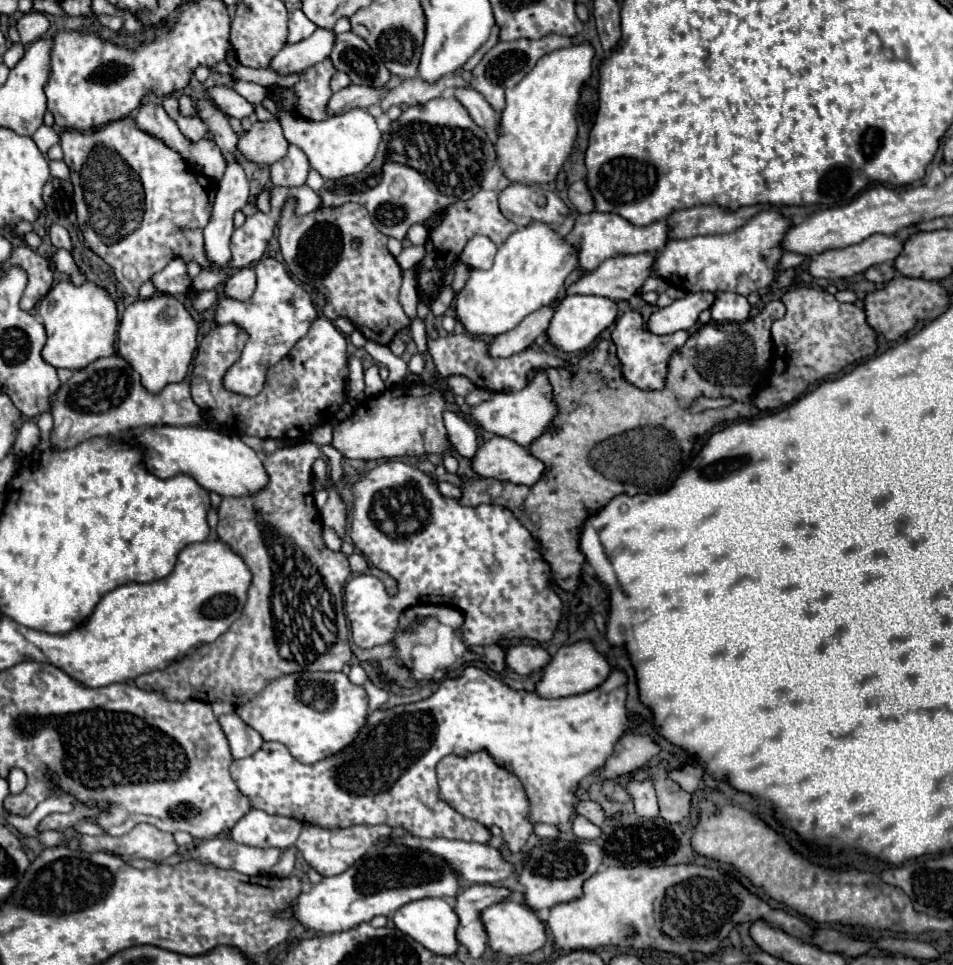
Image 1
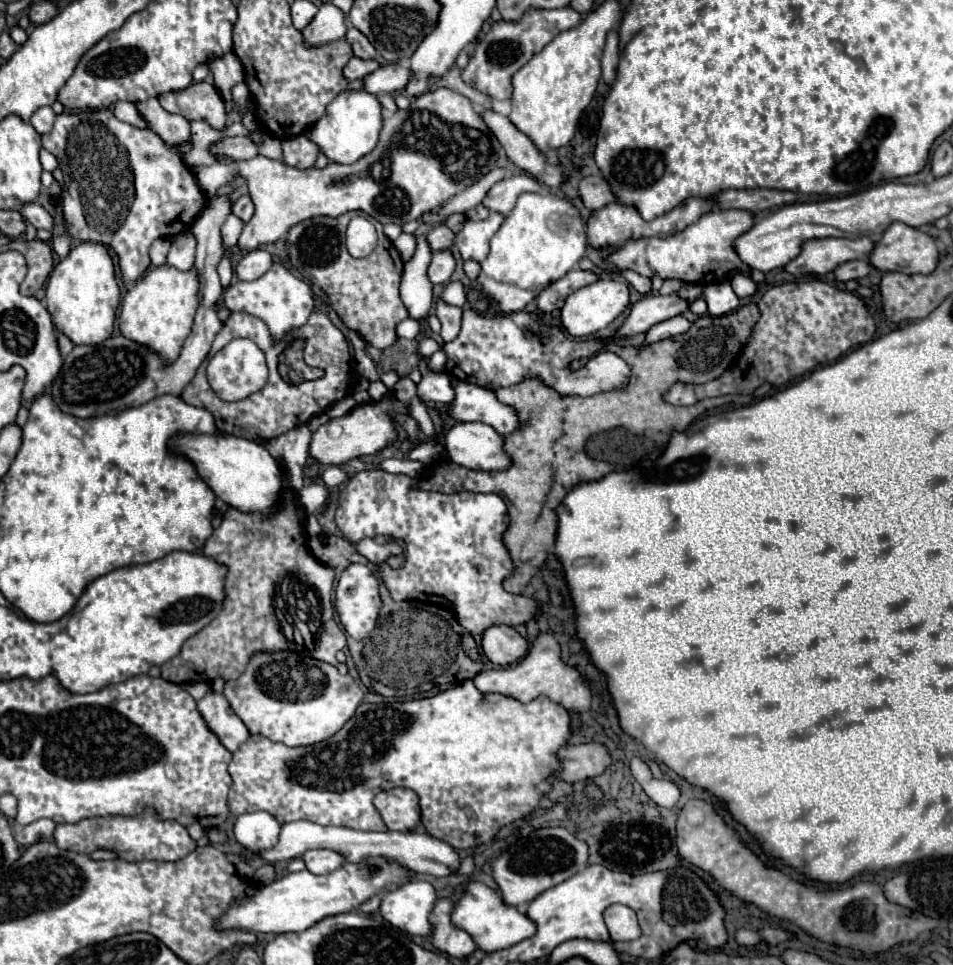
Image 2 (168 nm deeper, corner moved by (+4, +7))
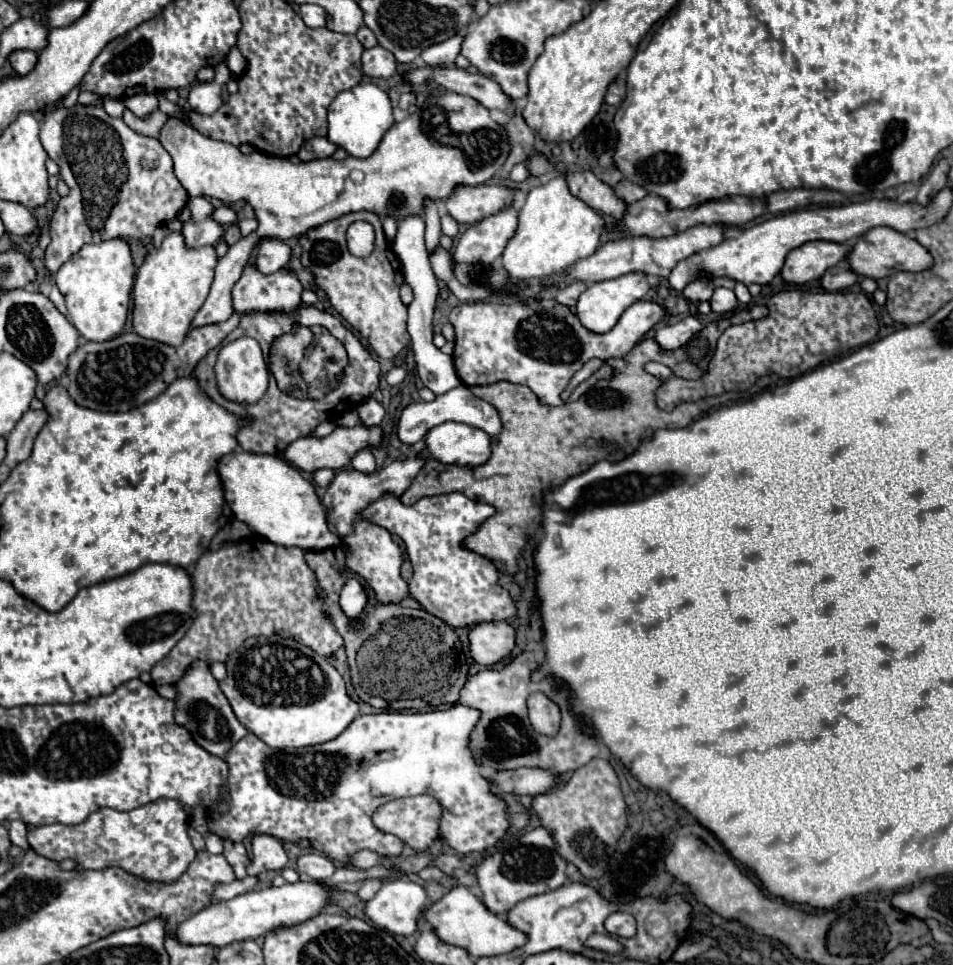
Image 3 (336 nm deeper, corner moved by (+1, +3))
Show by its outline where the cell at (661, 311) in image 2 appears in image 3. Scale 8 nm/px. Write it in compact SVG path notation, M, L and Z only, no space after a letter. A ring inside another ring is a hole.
M529 297L527 301L513 303L463 303L457 305L449 313L449 323L455 329L455 369L465 385L491 385L495 381L511 381L519 385L527 385L539 399L541 405L561 405L561 393L567 387L569 379L575 371L579 371L589 359L611 359L625 357L641 337L655 327L655 323L665 315L665 309L659 303L637 301L639 305L631 305L623 311L617 325L607 333L591 333L579 321L579 317L567 307L557 303L553 297Z

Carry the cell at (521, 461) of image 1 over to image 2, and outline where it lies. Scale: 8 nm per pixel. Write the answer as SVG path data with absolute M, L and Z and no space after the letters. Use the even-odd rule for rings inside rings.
M458 423L446 433L448 457L476 471L504 471L512 465L504 451L504 439L484 423Z

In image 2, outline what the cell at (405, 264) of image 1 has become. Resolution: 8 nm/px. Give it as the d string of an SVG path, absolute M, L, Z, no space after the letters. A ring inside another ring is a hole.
M438 225L426 235L426 241L428 241L432 251L438 251L438 249L450 247L452 245L452 237L454 237L454 233L446 225Z

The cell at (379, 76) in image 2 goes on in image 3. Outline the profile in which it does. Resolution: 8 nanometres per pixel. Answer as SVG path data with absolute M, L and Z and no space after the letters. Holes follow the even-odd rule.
M419 67L419 69L413 69L407 75L407 79L409 79L409 83L423 83L423 81L433 79L449 91L475 97L487 109L499 109L507 117L515 115L515 101L509 99L495 81L491 81L489 77L485 77L481 73L471 73L471 71L465 71L459 67L453 67L453 69Z

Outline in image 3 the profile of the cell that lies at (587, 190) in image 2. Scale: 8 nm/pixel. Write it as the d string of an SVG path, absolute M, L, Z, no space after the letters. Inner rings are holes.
M629 179L619 181L617 187L615 187L615 193L619 193L619 197L623 197L623 201L627 201L629 205L639 201L639 199L643 199L647 195L647 191L641 185L637 185L637 183L629 181Z

